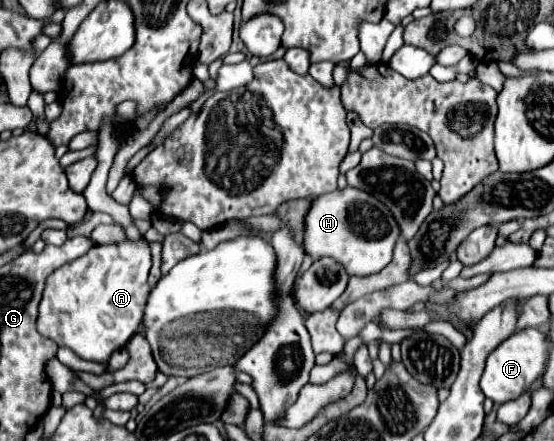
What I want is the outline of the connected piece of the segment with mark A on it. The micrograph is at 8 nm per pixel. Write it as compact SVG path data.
M144 238L94 246L88 254L48 276L40 302L38 330L54 338L58 346L72 348L80 358L106 364L112 352L124 348L138 330L150 292L150 266L150 242Z

